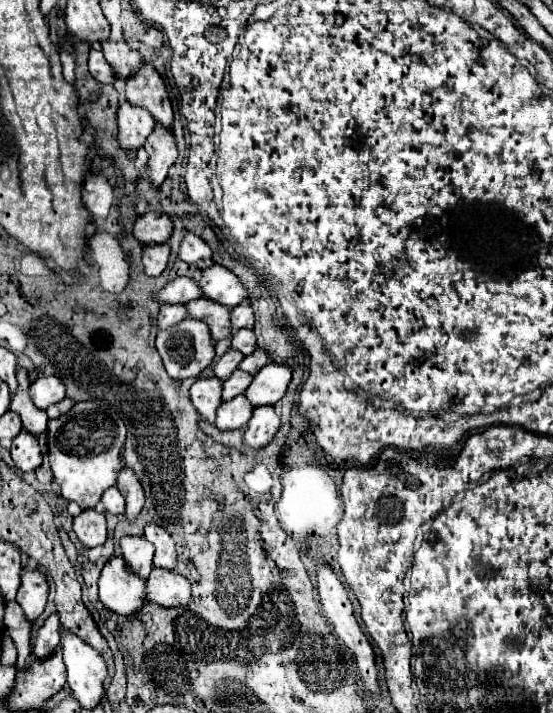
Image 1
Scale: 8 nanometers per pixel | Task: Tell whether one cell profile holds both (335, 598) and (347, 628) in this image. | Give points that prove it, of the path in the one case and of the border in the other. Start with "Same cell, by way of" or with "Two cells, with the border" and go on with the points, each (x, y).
Same cell, by way of (343, 618)

